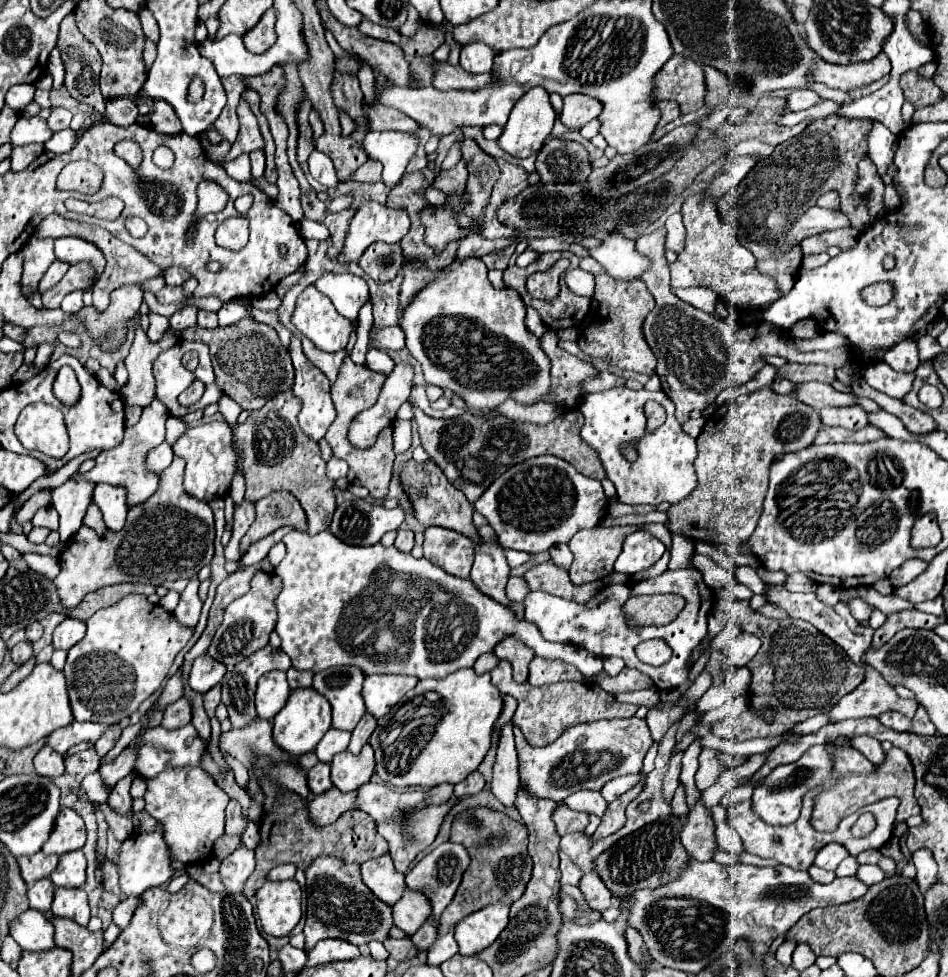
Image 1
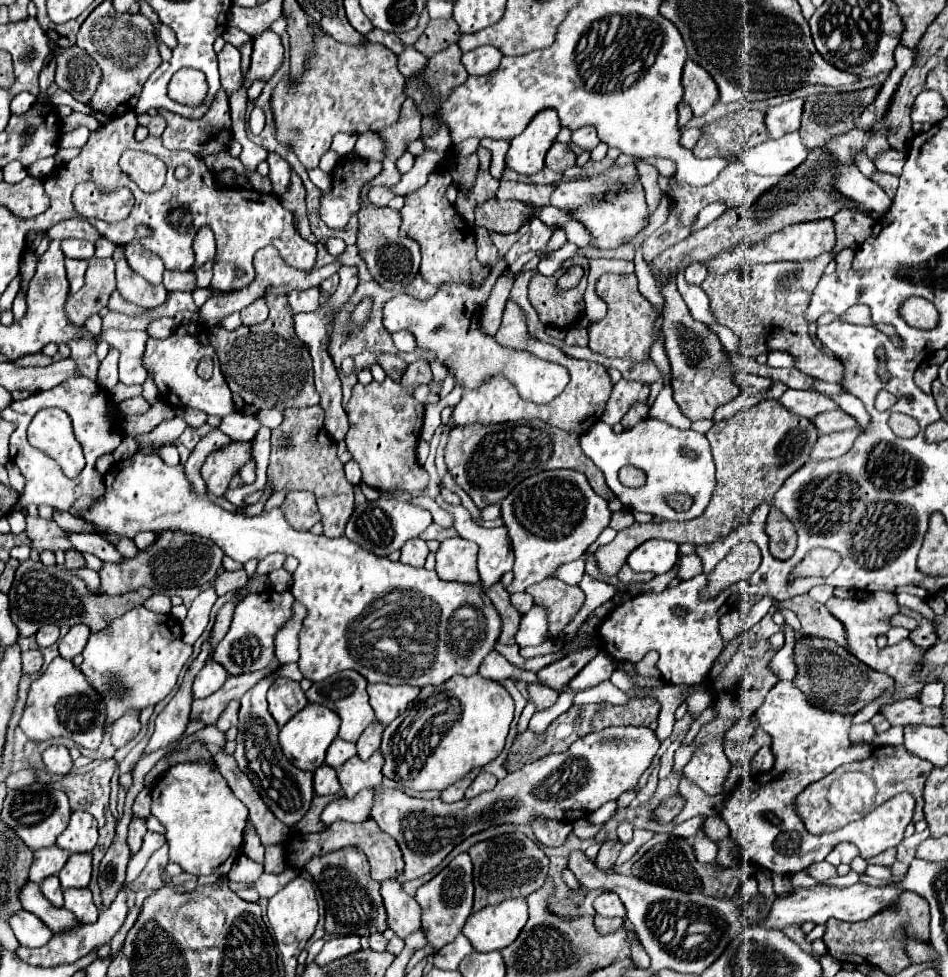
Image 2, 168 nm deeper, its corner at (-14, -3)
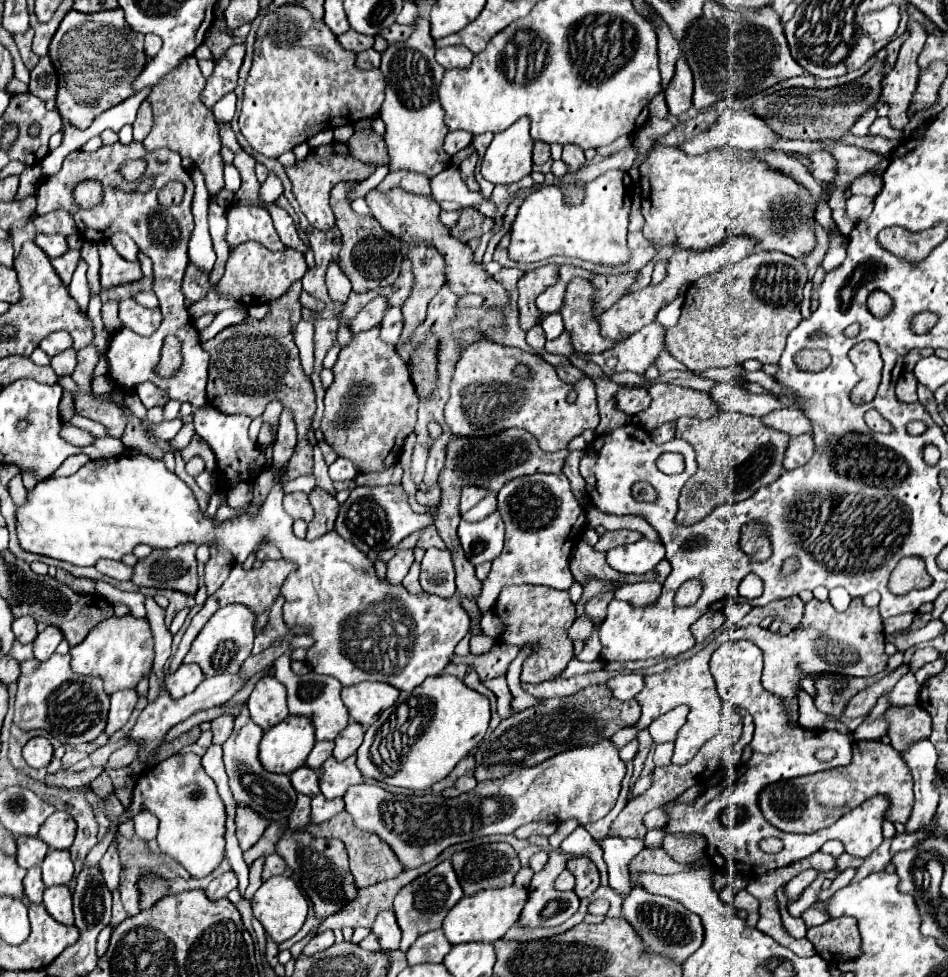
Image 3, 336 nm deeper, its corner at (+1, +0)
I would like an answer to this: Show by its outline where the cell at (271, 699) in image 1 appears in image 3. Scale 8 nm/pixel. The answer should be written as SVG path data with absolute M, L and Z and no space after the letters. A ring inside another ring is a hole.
M272 674L260 678L248 698L248 710L252 720L260 724L262 730L268 730L290 714L286 706L286 688Z

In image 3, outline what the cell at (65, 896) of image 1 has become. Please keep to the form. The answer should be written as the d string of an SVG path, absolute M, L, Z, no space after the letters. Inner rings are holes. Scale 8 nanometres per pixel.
M50 886L43 894L43 905L48 914L60 924L74 924L72 893L68 886Z

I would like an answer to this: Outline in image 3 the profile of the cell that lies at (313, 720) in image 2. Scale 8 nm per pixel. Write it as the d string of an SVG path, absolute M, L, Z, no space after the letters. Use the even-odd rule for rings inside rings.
M288 716L264 732L258 756L270 772L292 774L304 766L314 742L312 720L306 716Z

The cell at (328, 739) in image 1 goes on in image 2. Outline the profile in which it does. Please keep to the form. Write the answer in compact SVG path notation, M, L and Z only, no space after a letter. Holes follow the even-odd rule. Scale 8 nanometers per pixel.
M335 739L329 749L327 749L327 757L325 757L325 763L333 769L339 769L347 759L351 759L353 755L357 755L357 749L355 749L355 743L349 743L349 741L343 741L343 739Z

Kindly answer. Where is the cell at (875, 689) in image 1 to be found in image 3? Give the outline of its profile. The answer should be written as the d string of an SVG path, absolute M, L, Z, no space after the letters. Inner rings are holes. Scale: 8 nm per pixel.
M918 704L890 706L884 716L888 720L888 736L898 752L902 752L912 740L930 736L932 728L930 714Z

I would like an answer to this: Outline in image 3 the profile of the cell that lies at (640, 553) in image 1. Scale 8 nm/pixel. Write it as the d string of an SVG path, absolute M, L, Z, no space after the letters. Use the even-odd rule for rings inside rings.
M642 538L634 544L616 546L606 554L608 554L608 564L614 570L624 574L644 574L650 572L664 558L664 546L660 542L650 542Z

